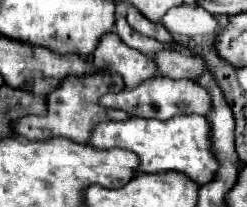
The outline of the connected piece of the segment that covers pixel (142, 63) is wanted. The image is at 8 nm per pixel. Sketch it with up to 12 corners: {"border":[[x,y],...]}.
{"border":[[105,34],[93,64],[123,76],[127,88],[157,76],[153,56]]}

